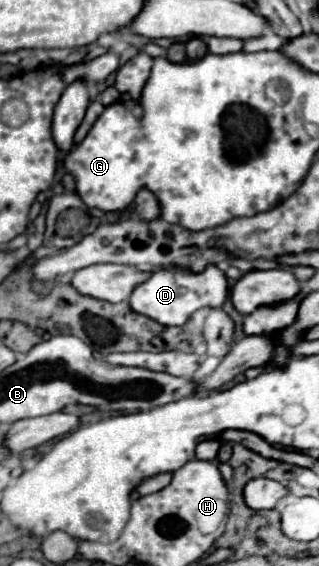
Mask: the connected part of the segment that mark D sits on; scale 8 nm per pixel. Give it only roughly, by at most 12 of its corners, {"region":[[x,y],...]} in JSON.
{"region":[[157,271],[133,289],[129,307],[161,325],[221,307],[227,277]]}

